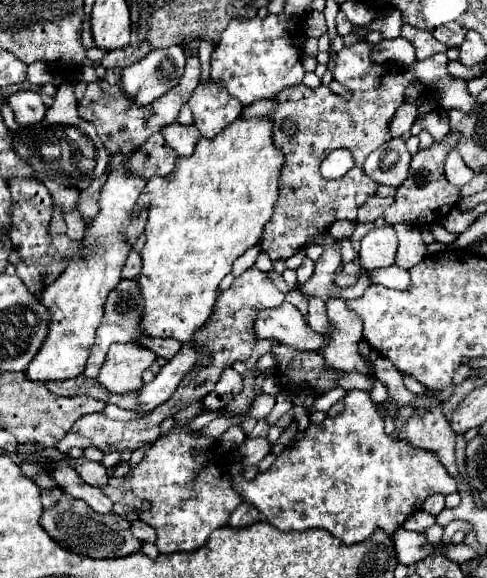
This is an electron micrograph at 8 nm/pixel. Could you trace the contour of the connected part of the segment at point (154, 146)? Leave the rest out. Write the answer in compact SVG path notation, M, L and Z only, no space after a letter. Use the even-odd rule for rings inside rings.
M152 134L146 144L128 160L128 168L132 172L140 174L142 178L152 178L154 174L158 176L168 176L174 168L178 154L168 146L162 134Z

